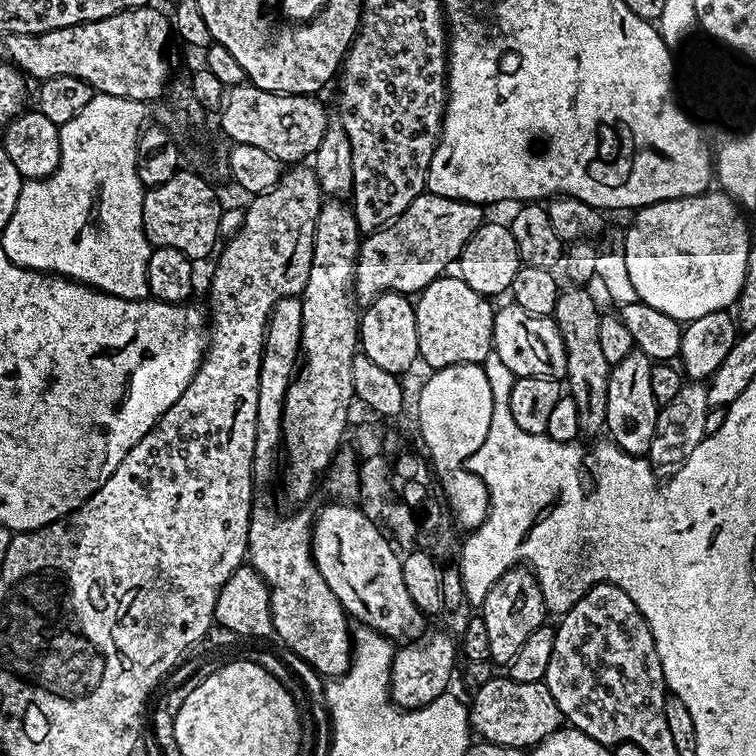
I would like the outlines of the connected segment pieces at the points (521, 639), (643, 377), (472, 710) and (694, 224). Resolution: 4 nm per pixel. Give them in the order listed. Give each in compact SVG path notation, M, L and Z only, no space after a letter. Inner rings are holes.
M517 566L506 570L494 586L486 594L482 605L482 615L486 622L486 635L490 638L490 659L493 665L507 666L512 663L514 654L522 650L526 638L534 634L534 630L545 627L546 609L542 590L536 581L536 575L527 566Z
M633 350L618 364L611 365L606 390L606 422L604 428L614 443L631 456L647 457L650 442L654 442L654 426L658 405L650 387L650 370L654 361L646 354Z
M496 674L486 686L471 693L468 719L473 733L481 741L498 746L531 750L554 734L565 723L554 694L542 682L518 682L507 674Z
M709 190L690 198L663 200L639 209L633 215L636 217L628 233L622 236L626 274L630 274L630 282L634 282L636 299L681 322L691 322L702 318L702 314L731 309L746 278L750 229L743 215L740 205L719 190Z

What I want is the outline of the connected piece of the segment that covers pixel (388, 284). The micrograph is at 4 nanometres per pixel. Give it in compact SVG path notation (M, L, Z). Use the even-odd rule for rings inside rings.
M424 191L392 223L361 239L356 259L356 299L361 305L373 304L383 292L419 294L448 268L459 261L466 242L485 223L485 209L465 200L442 198Z

